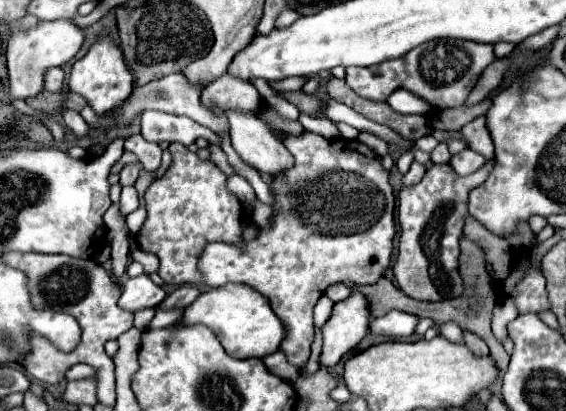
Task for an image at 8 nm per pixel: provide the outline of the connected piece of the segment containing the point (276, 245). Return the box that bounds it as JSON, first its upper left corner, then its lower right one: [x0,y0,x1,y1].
[198,131,394,373]

